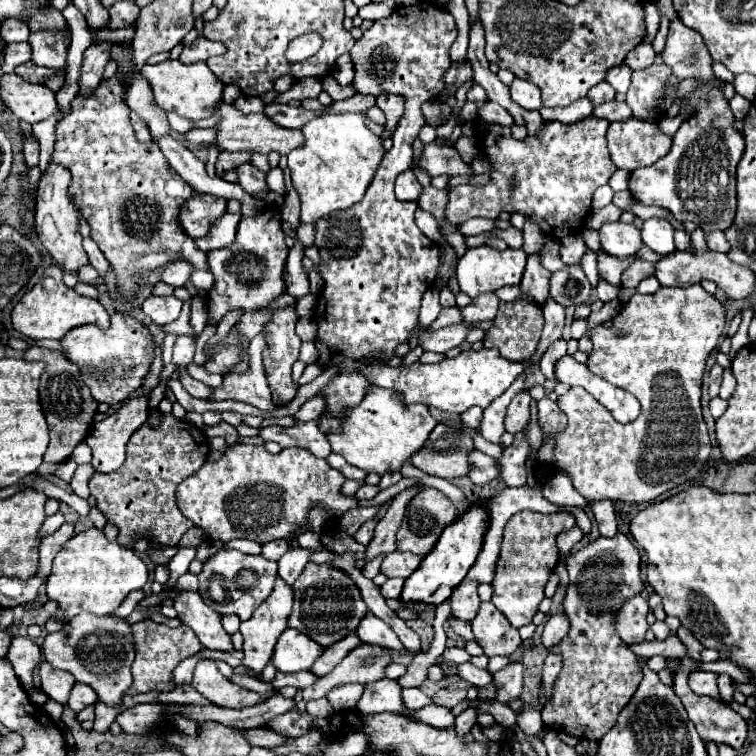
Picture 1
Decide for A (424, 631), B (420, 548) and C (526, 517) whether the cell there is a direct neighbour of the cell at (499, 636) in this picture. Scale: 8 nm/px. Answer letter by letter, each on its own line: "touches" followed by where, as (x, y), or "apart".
A: apart
B: apart
C: touches (504, 614)

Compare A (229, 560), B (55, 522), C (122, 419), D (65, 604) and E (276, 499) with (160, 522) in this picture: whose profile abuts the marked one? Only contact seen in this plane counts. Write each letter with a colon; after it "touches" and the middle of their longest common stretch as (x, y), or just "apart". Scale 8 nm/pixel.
A: apart
B: apart
C: touches (124, 452)
D: touches (124, 545)
E: touches (175, 498)

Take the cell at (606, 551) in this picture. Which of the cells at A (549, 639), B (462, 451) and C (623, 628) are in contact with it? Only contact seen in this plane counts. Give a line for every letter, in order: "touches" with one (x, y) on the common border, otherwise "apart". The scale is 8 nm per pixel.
A: touches (567, 634)
B: apart
C: touches (615, 620)

